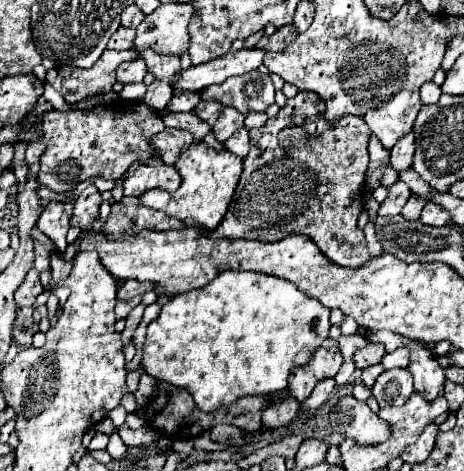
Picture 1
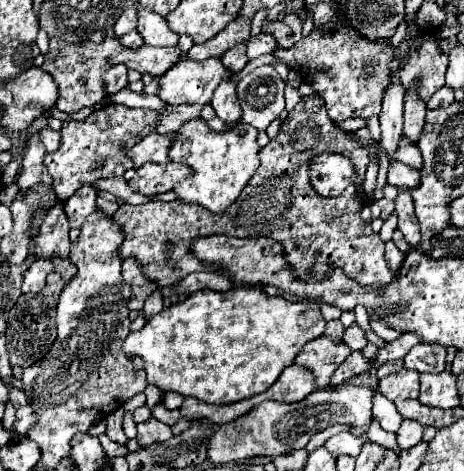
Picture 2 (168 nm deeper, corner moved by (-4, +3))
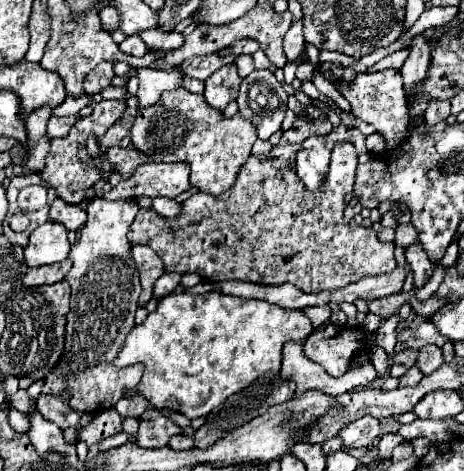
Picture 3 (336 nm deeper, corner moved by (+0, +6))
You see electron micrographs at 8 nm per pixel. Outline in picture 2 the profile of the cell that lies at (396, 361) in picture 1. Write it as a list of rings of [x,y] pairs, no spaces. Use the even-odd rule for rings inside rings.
[[[420,343],[410,349],[410,353],[404,357],[404,367],[414,371],[428,371],[428,373],[440,373],[446,369],[446,347],[442,345],[430,345]]]

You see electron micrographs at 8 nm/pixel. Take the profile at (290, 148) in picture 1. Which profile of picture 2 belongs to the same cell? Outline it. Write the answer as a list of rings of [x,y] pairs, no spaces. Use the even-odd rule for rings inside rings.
[[[320,95],[302,97],[282,121],[280,133],[262,147],[258,155],[262,161],[258,171],[248,181],[240,197],[222,215],[214,215],[202,206],[182,201],[120,205],[112,215],[112,221],[124,229],[120,259],[138,261],[142,273],[154,283],[172,285],[188,273],[206,271],[206,267],[188,253],[190,241],[198,235],[272,237],[284,245],[288,263],[302,279],[304,271],[316,269],[318,273],[326,273],[332,267],[344,269],[344,273],[360,285],[386,285],[392,279],[380,235],[376,235],[360,217],[364,203],[358,187],[364,181],[364,173],[370,163],[368,149],[354,133],[342,131],[328,119],[324,99]],[[324,151],[340,153],[356,167],[356,181],[350,183],[338,197],[322,197],[310,185],[310,161],[314,155]],[[164,243],[172,243],[174,249],[166,253]]]

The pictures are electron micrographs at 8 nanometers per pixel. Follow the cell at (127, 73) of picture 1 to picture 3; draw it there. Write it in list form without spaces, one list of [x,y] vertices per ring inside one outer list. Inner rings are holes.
[[[100,62],[92,72],[88,72],[88,76],[84,78],[84,92],[86,94],[98,94],[106,86],[110,86],[110,80],[114,76],[112,66],[114,66],[112,62]]]

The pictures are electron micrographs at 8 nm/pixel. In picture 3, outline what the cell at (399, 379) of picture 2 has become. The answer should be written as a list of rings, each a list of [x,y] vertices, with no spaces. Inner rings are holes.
[[[410,368],[402,378],[400,378],[400,386],[416,386],[420,380],[422,380],[422,372],[420,372],[420,368]]]

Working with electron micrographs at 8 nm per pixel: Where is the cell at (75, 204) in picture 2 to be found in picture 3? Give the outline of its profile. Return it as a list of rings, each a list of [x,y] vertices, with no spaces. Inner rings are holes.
[[[56,198],[50,206],[48,220],[56,222],[56,224],[62,224],[66,230],[80,230],[84,220],[86,220],[86,212],[80,206],[64,204],[64,200]]]

